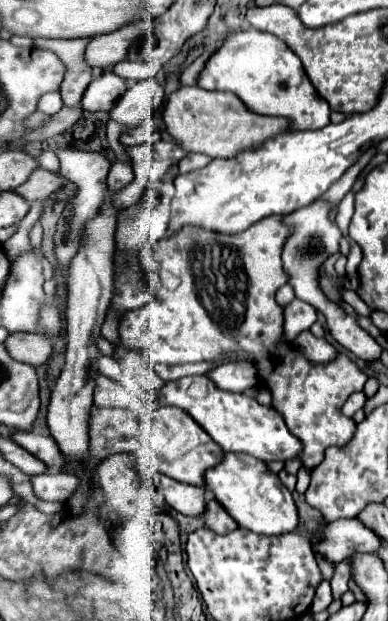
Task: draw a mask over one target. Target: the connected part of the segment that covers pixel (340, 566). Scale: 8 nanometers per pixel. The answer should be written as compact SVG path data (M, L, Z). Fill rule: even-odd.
M342 560L334 566L334 576L332 576L332 596L340 598L346 590L348 590L348 582L350 582L350 566L348 560Z

